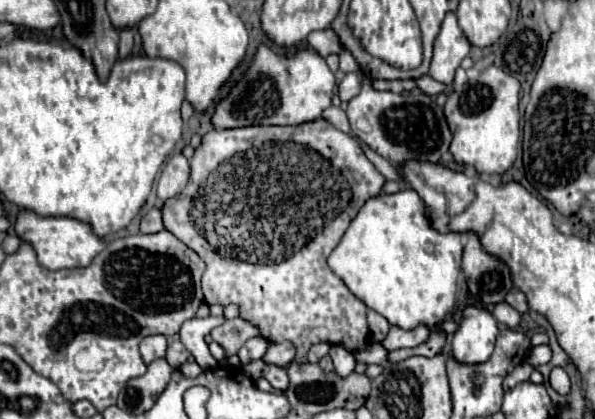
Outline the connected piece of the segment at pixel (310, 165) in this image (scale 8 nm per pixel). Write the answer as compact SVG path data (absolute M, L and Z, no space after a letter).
M315 119L315 121L303 123L303 125L293 125L293 127L253 125L253 127L239 127L239 129L211 129L203 137L201 145L195 149L195 155L191 159L191 177L189 177L187 187L179 195L175 195L173 199L169 199L163 205L163 221L165 221L167 231L171 231L177 239L181 239L187 247L191 247L205 261L207 271L201 277L205 303L209 303L209 305L213 305L213 303L221 303L221 305L237 303L239 309L241 309L241 317L251 321L253 325L257 325L261 329L261 335L269 343L291 341L297 347L297 359L295 361L305 363L307 361L305 359L307 351L315 343L327 341L327 343L333 343L333 345L343 345L349 351L359 351L369 341L369 329L367 329L367 319L365 319L367 305L363 301L359 301L345 287L345 283L327 267L327 257L337 247L337 243L341 241L345 229L349 227L351 219L357 215L361 205L367 199L381 193L383 181L385 181L383 175L363 155L357 139L343 133L343 131L339 131L339 129L335 129L325 119Z

